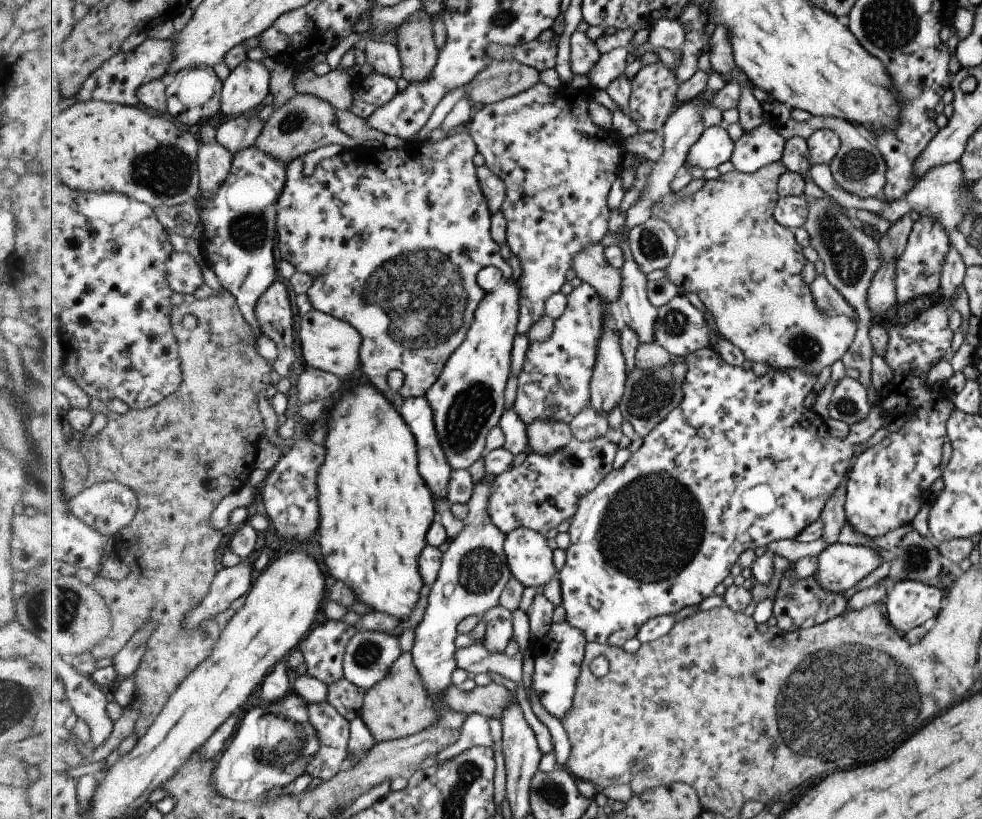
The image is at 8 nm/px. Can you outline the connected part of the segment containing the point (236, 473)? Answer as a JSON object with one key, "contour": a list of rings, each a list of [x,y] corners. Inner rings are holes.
{"contour":[[[222,288],[203,300],[195,299],[192,303],[183,302],[174,306],[172,320],[179,340],[183,370],[181,388],[151,408],[129,408],[123,414],[111,412],[106,426],[96,437],[84,441],[73,439],[90,468],[87,480],[82,485],[84,488],[88,489],[99,482],[122,482],[133,489],[139,502],[133,522],[120,532],[125,544],[117,544],[117,554],[125,556],[121,562],[129,568],[129,574],[117,582],[102,580],[98,576],[89,579],[109,605],[113,617],[109,636],[90,652],[95,661],[114,659],[141,628],[145,628],[151,619],[155,622],[143,662],[134,674],[135,697],[140,704],[134,732],[140,737],[145,736],[157,722],[179,684],[213,654],[221,634],[236,615],[235,610],[227,609],[213,618],[207,618],[197,630],[183,628],[187,612],[199,606],[209,594],[218,573],[215,558],[223,540],[223,532],[211,526],[213,512],[227,496],[247,485],[253,471],[257,470],[257,446],[259,438],[265,433],[263,416],[259,410],[259,394],[263,394],[276,379],[271,361],[257,350],[258,335],[245,320],[240,304],[229,290]],[[189,314],[198,320],[194,328],[185,328],[185,316]]]}

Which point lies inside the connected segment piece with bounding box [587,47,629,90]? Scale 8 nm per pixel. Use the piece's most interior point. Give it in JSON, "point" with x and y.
{"point":[610,67]}

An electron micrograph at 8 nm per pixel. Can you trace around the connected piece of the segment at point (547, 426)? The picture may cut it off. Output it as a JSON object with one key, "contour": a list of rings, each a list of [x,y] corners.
{"contour":[[[535,420],[527,425],[531,451],[537,454],[555,454],[575,438],[570,424],[557,420]]]}

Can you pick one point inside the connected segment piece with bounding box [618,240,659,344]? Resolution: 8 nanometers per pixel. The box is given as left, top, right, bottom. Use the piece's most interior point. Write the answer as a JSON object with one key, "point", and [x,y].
{"point":[639,313]}

